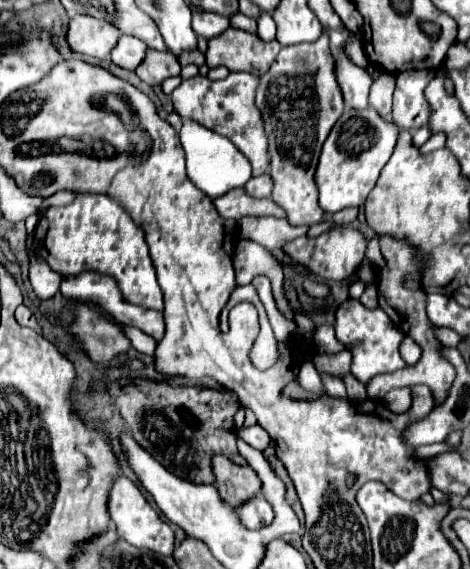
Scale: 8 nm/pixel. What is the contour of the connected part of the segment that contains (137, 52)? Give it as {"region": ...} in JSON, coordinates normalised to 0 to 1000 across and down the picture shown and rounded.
{"region":[[[260,63],[238,88],[238,105],[272,123],[289,123],[289,116],[306,105],[311,98],[311,77],[285,63]]]}

